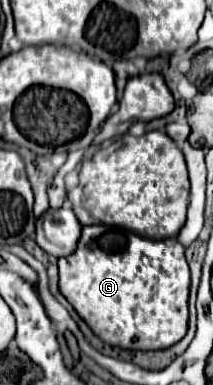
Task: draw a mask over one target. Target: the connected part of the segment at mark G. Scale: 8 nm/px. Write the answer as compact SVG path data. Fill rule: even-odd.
M85 226L73 254L59 258L59 290L107 344L127 350L163 350L177 344L187 332L189 266L185 248L175 238L149 240L135 232L113 226Z

